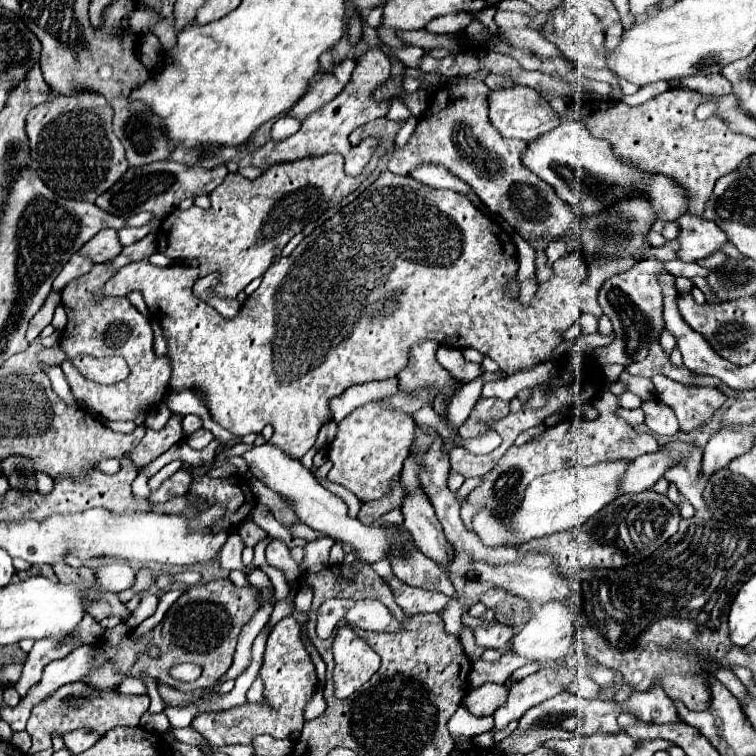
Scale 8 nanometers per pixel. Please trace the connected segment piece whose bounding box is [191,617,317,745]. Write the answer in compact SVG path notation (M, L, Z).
M285 617L273 627L267 639L267 649L263 655L259 677L263 679L265 685L267 707L245 703L221 713L203 713L193 719L191 727L197 729L207 741L211 741L211 745L233 745L233 743L249 745L253 737L261 733L267 733L275 739L289 739L293 731L301 731L305 723L303 707L317 689L317 675L309 659L309 653L305 651L299 639L299 625L293 617Z

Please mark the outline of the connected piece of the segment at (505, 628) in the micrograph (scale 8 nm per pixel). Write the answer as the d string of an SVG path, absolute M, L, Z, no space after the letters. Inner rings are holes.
M491 623L475 629L477 645L485 649L503 649L511 637L513 637L513 627L503 623Z

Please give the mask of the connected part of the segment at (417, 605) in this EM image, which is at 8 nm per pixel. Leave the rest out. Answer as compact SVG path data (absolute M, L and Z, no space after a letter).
M396 576L384 581L393 590L397 604L407 618L417 613L441 613L449 602L449 597L443 593L402 584Z

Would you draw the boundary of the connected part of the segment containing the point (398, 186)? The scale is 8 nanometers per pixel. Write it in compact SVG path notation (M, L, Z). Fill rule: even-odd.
M383 171L355 201L345 205L339 213L335 213L331 219L327 219L323 225L319 225L311 235L307 235L295 247L295 251L289 257L277 259L267 269L267 273L263 275L263 283L259 285L259 289L245 301L243 309L233 319L221 317L213 307L209 307L205 301L201 301L199 297L193 295L191 287L197 281L199 269L189 267L189 265L158 267L149 263L147 259L133 261L129 265L121 267L103 285L101 293L105 297L123 297L123 295L129 295L131 291L143 293L149 311L159 319L163 335L167 339L167 359L171 361L171 389L173 391L193 389L193 385L203 389L207 393L207 407L211 411L213 421L219 423L221 427L225 427L227 431L231 431L233 435L239 435L239 437L243 437L247 433L259 433L267 423L273 423L277 445L281 445L281 449L285 449L285 453L289 453L291 457L301 459L313 447L313 443L317 439L317 431L321 429L321 425L325 425L333 419L333 413L329 409L329 401L333 397L339 397L351 385L397 377L397 373L407 365L409 349L415 343L419 343L421 339L435 339L443 345L457 347L457 349L475 347L483 355L491 357L497 365L501 365L501 369L509 375L523 371L523 369L531 369L537 361L545 361L547 355L561 343L561 339L563 339L561 333L567 331L575 321L579 320L581 312L587 313L587 305L581 305L583 301L580 298L567 298L576 289L578 294L587 294L587 263L585 263L583 253L579 249L571 251L565 257L559 257L553 263L553 277L547 283L539 285L535 297L529 305L523 305L519 301L519 295L509 297L505 291L507 281L517 275L517 269L519 269L519 257L512 238L503 233L503 228L497 223L493 223L487 215L481 215L481 211L477 207L473 207L473 203L465 195L461 195L457 191L449 191L449 189L425 187L419 181L415 181L411 175L401 177L401 175L391 175L389 171Z

